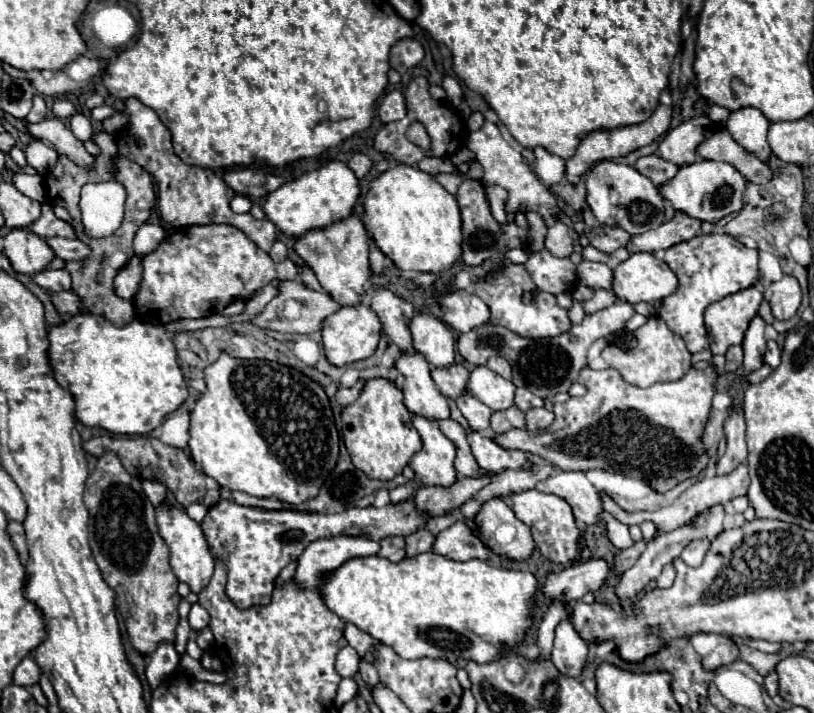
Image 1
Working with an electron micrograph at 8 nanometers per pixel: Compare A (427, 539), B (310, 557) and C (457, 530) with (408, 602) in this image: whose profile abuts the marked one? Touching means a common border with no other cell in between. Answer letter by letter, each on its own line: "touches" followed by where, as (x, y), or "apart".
A: touches (418, 554)
B: touches (343, 563)
C: touches (457, 559)

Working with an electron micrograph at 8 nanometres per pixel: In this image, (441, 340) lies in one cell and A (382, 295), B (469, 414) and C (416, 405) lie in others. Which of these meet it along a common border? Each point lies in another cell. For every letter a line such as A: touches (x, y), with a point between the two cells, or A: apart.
A: touches (410, 330)
B: apart
C: touches (423, 356)

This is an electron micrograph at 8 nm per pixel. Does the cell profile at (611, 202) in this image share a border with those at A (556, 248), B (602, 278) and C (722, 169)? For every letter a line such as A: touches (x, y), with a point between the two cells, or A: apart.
A: apart
B: apart
C: touches (660, 194)

